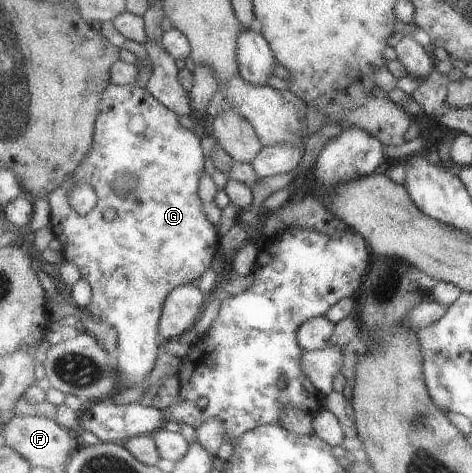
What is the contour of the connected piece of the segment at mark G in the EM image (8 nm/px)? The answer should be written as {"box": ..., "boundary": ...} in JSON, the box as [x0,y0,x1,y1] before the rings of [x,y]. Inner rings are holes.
{"box":[47,82,221,391],"boundary":[[[110,82],[103,94],[102,111],[95,124],[90,154],[73,172],[71,179],[47,197],[51,206],[49,226],[62,244],[64,261],[79,266],[83,280],[94,290],[86,310],[98,320],[112,325],[117,332],[117,350],[114,355],[119,368],[120,391],[145,381],[154,371],[162,350],[159,324],[168,296],[182,285],[197,284],[219,254],[221,234],[217,226],[208,220],[204,204],[198,196],[207,158],[202,150],[201,136],[199,130],[184,128],[176,112],[156,100],[147,87],[136,84],[122,86]],[[119,175],[131,175],[135,179],[129,191],[115,189],[113,183]],[[75,184],[89,184],[97,192],[98,202],[86,214],[80,214],[70,204],[69,196]],[[108,210],[115,212],[111,220],[104,218]]]}

